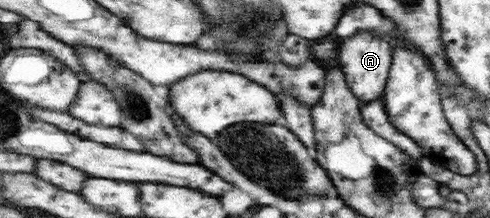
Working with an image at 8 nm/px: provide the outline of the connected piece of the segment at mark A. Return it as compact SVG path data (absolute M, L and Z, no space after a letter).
M361 32L351 38L343 38L340 63L351 91L362 104L379 100L385 95L391 76L393 63L392 46L388 44L388 36L380 36L377 32Z

